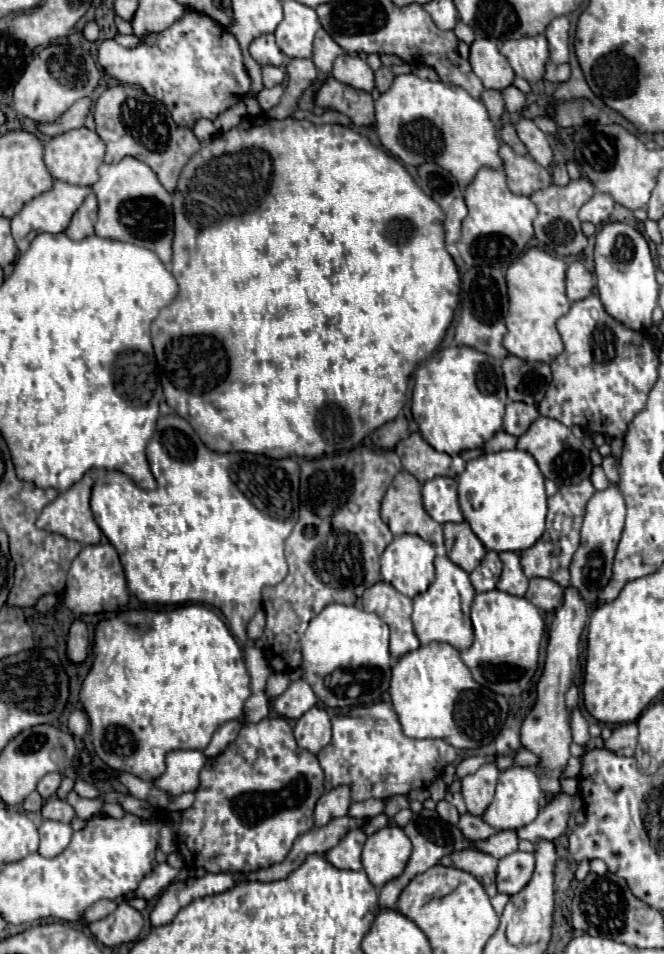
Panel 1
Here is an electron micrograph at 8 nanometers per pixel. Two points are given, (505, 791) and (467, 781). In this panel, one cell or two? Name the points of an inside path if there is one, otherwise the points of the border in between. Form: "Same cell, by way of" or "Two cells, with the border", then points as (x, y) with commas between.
Two cells, with the border (481, 816), (494, 799), (495, 789), (501, 772)

